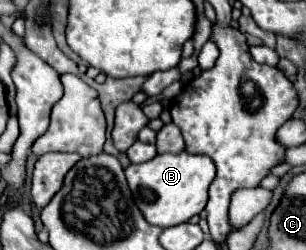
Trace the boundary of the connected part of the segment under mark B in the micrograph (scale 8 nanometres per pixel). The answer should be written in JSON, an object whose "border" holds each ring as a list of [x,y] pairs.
{"border":[[[162,153],[154,159],[126,167],[126,179],[132,189],[134,201],[146,221],[166,229],[178,223],[186,223],[190,217],[198,215],[208,201],[208,187],[216,177],[216,167],[208,155],[188,153]]]}

